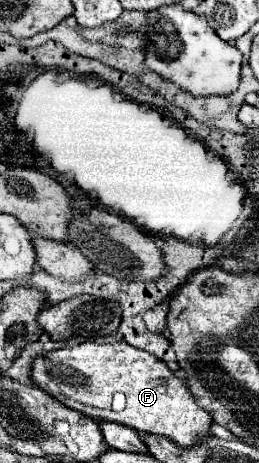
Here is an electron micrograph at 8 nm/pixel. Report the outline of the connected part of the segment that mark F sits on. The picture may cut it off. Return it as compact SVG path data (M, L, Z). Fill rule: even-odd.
M82 343L82 345L50 351L46 355L36 357L34 367L32 367L32 379L40 389L48 391L48 395L56 397L60 403L64 403L70 409L82 411L84 415L98 419L98 421L100 419L114 421L120 425L128 425L140 433L168 437L180 447L196 447L202 439L212 435L210 433L212 417L208 411L204 411L198 405L196 397L186 387L186 383L178 379L164 361L128 343L108 343L108 345Z

